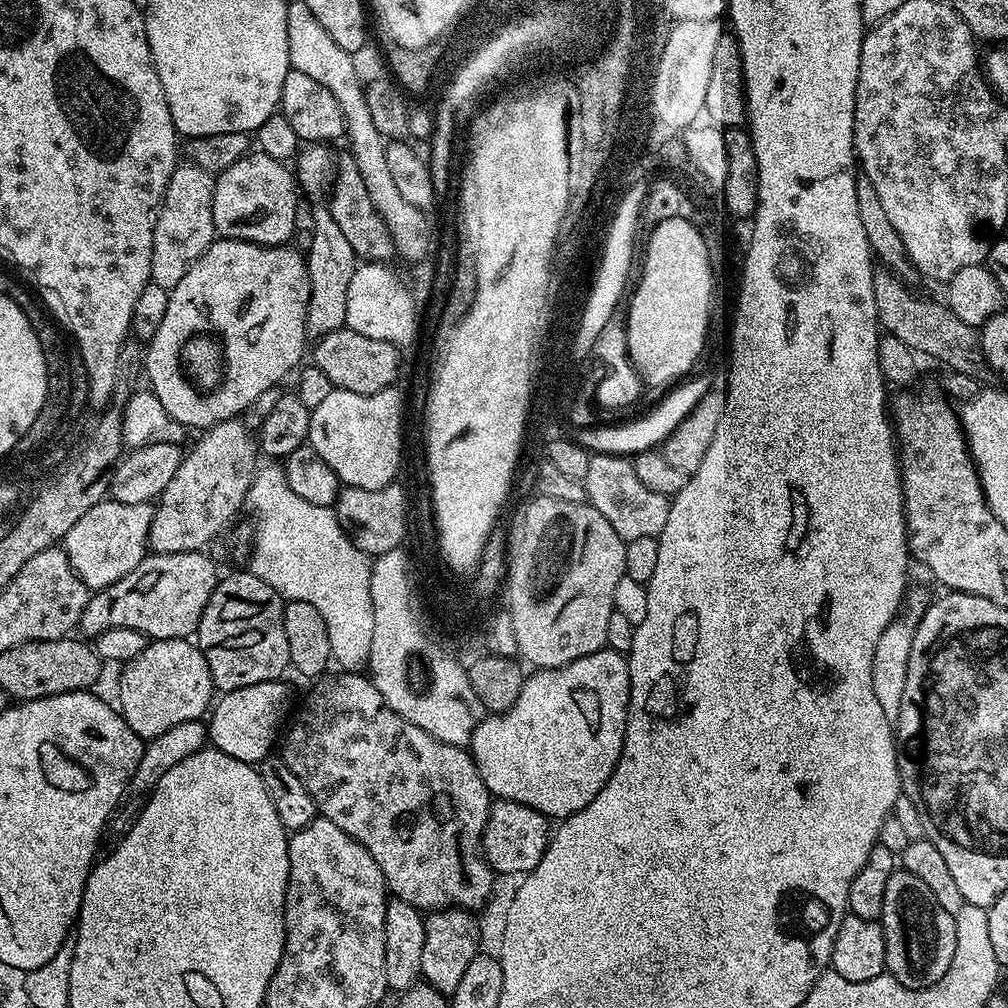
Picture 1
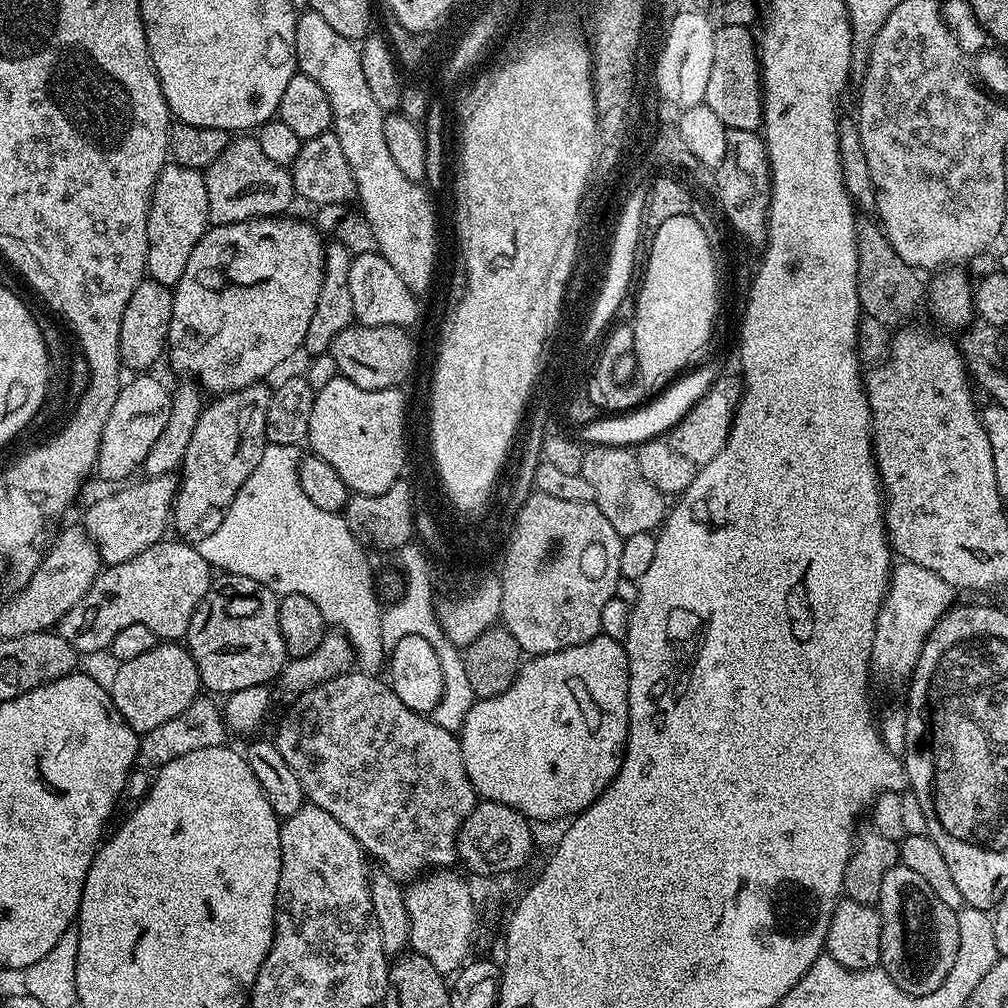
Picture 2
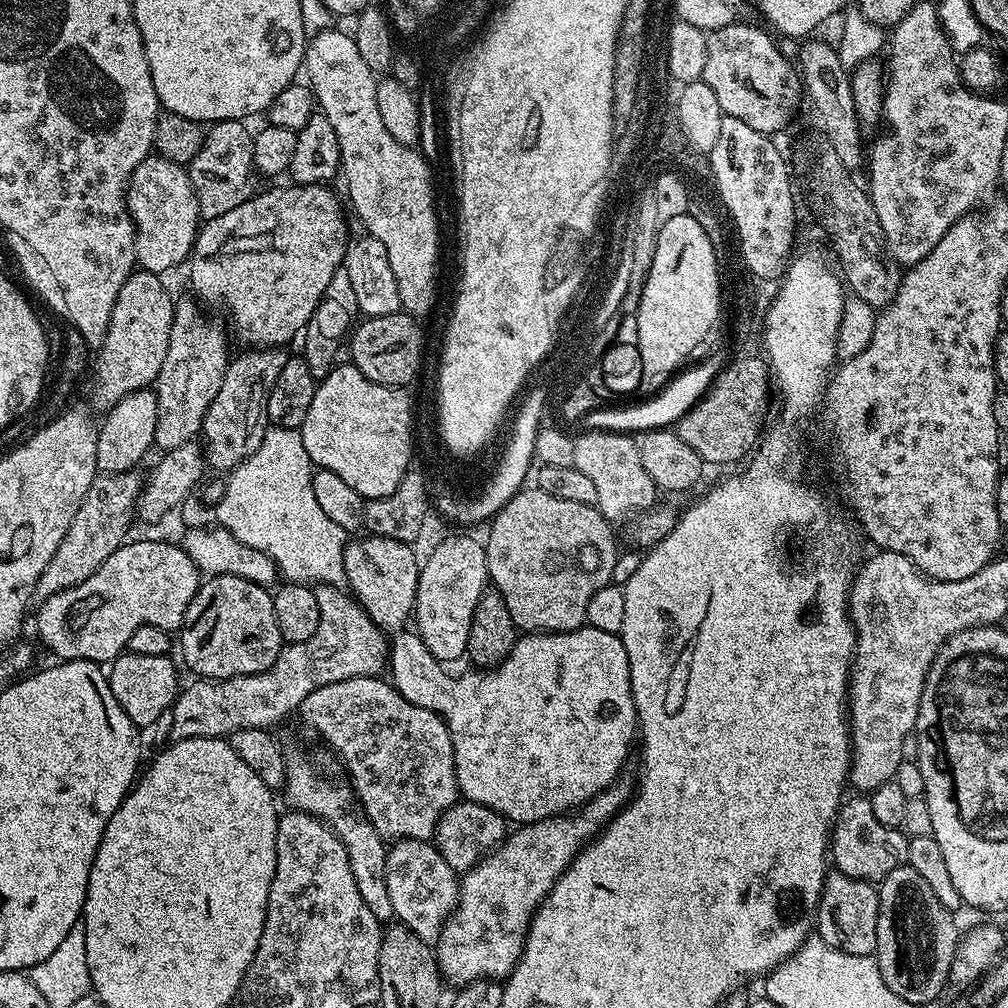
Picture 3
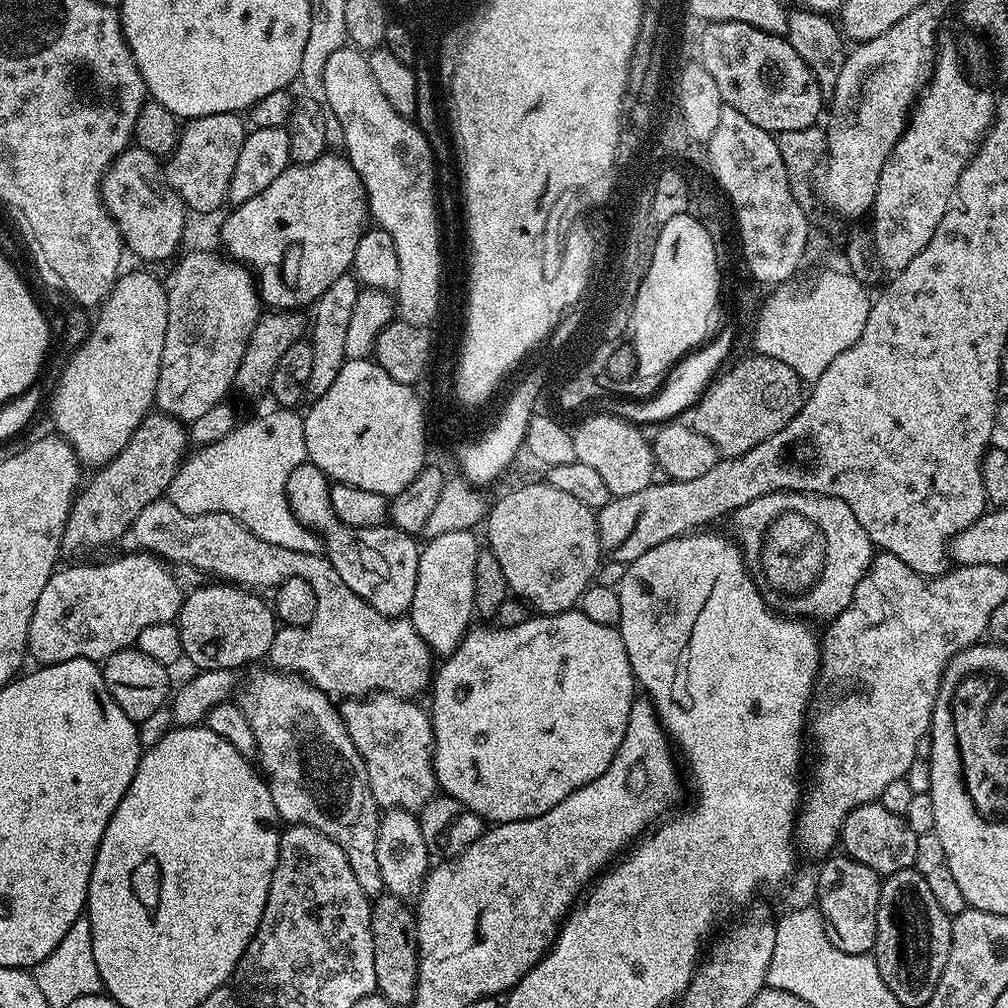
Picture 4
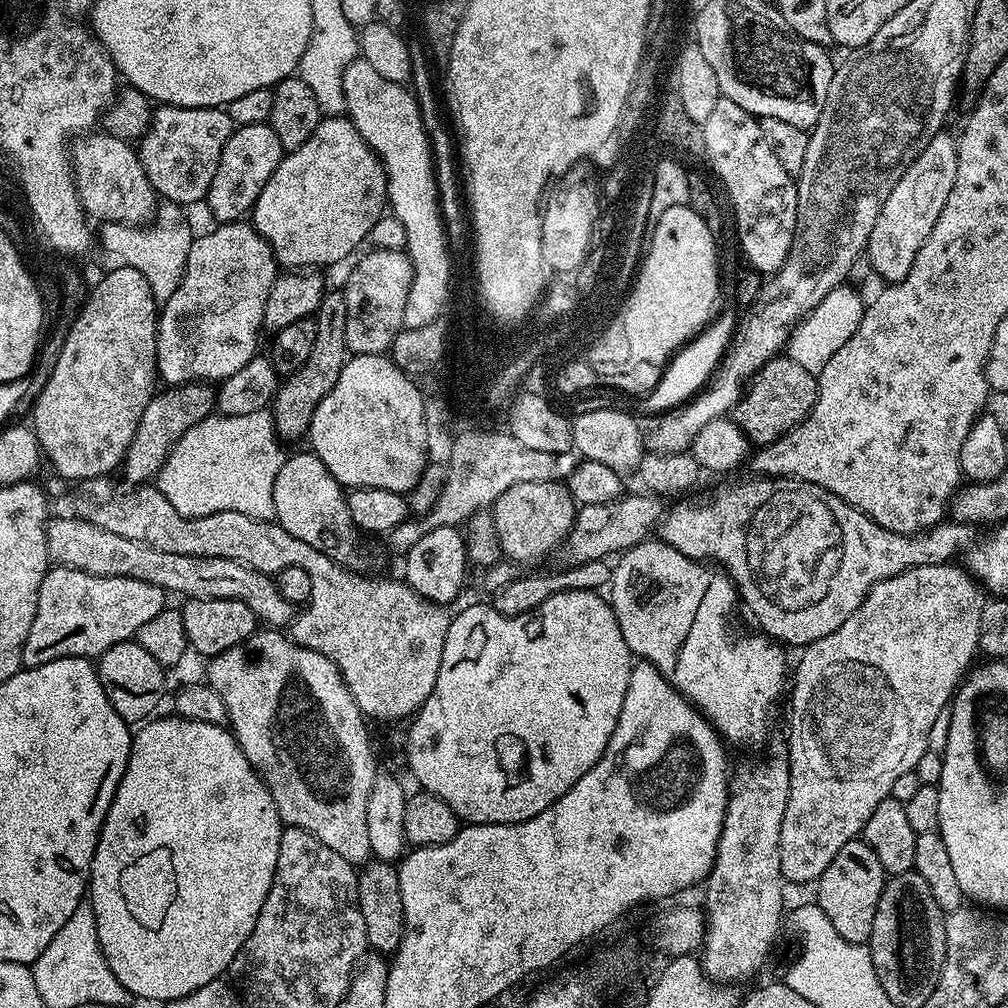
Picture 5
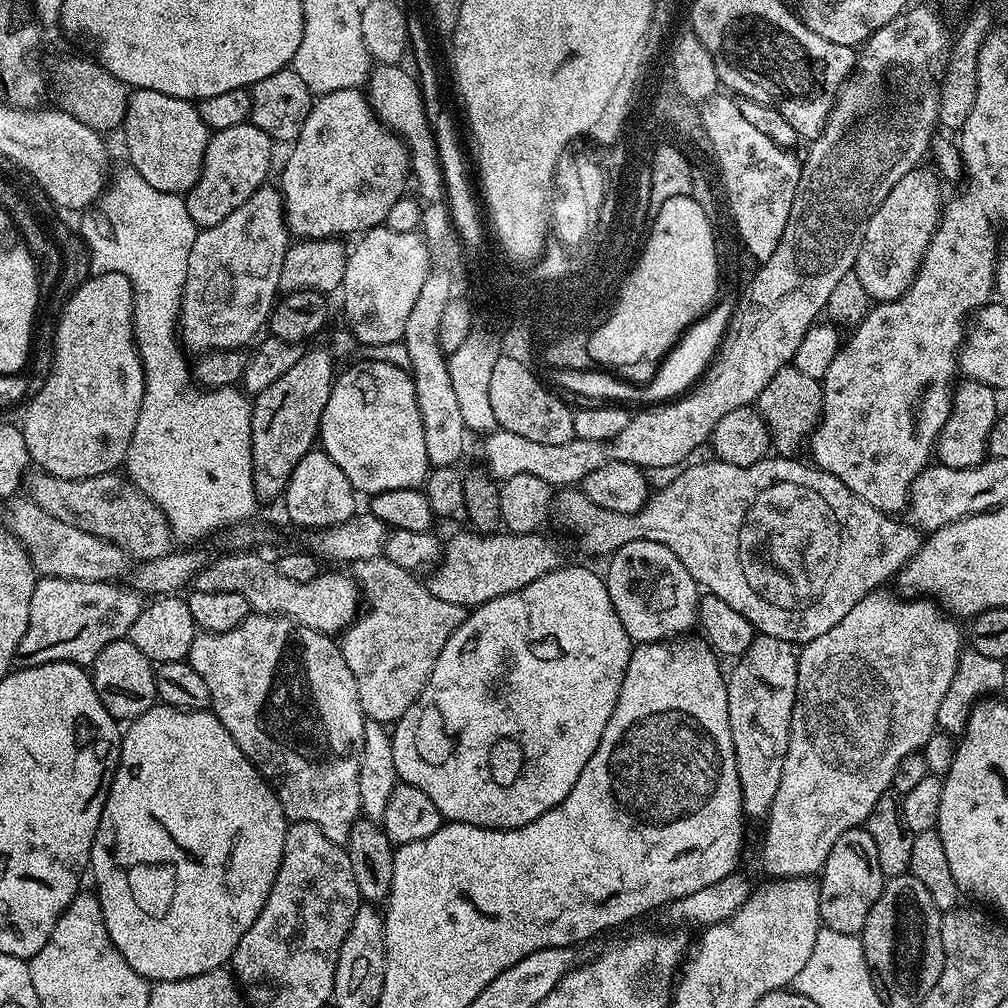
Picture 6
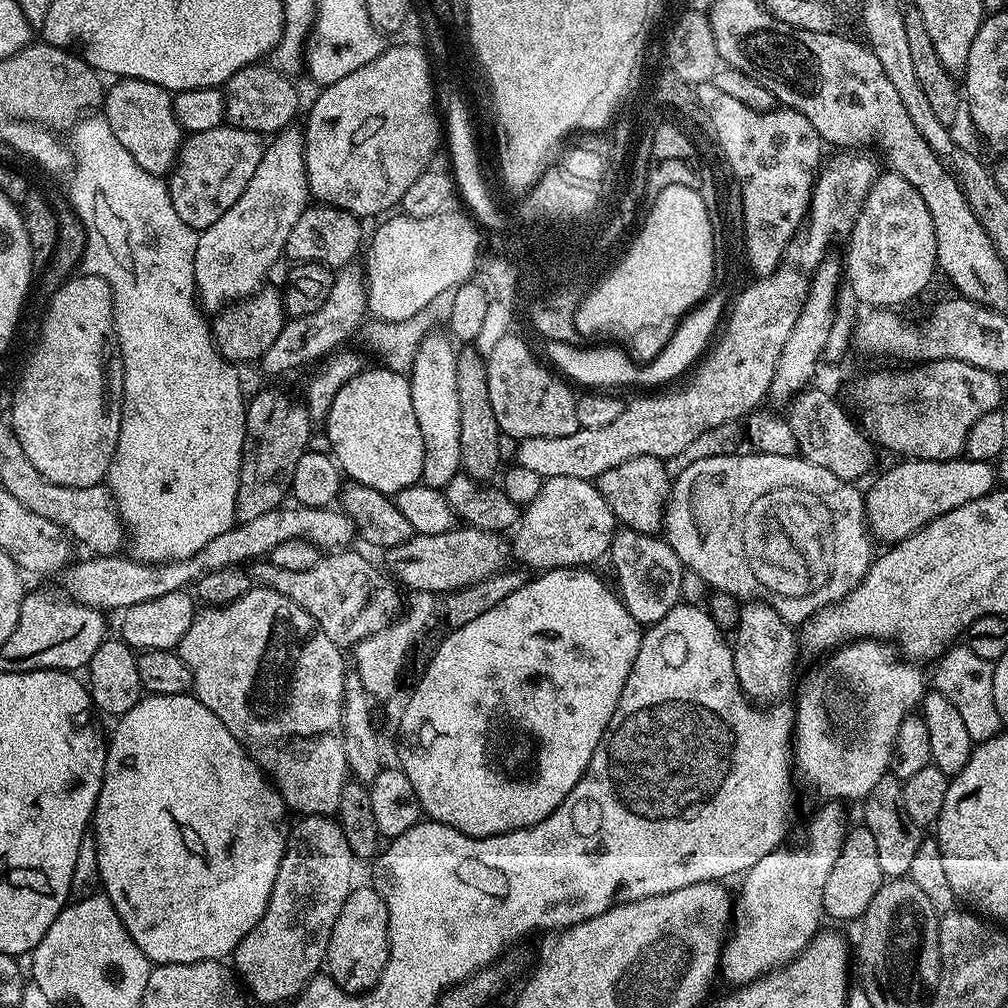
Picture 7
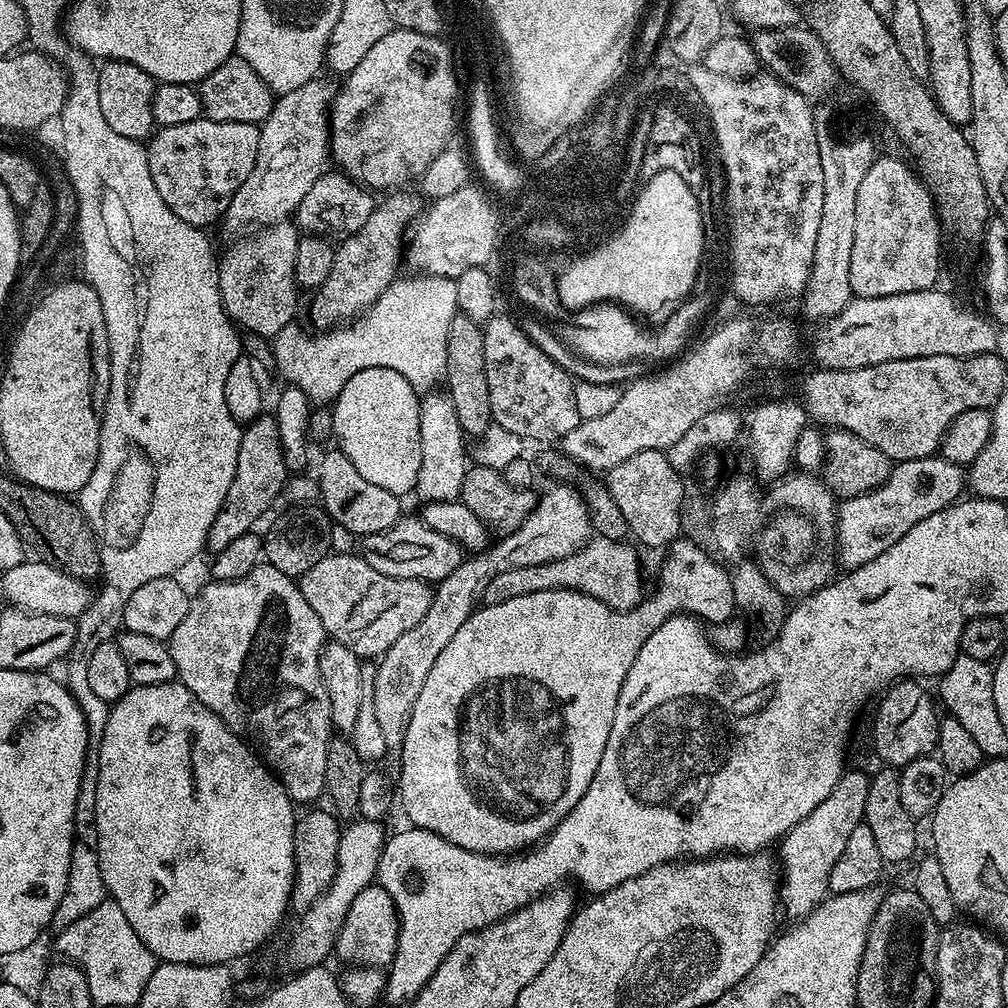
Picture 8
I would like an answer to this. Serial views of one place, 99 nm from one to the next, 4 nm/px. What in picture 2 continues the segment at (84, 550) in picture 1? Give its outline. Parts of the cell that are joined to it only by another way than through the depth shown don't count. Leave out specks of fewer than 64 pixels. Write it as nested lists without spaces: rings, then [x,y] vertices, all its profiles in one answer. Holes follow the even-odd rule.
[[[169,474],[166,476],[150,476],[147,478],[140,478],[140,481],[137,484],[129,483],[127,486],[129,488],[124,488],[121,492],[116,492],[113,496],[104,496],[101,498],[97,504],[92,504],[88,508],[88,513],[84,516],[84,521],[82,521],[82,527],[85,532],[88,534],[89,540],[92,541],[96,546],[96,551],[100,553],[100,559],[103,561],[105,565],[111,566],[114,564],[121,564],[122,562],[129,560],[130,558],[137,556],[138,554],[142,554],[142,550],[146,550],[150,546],[154,546],[155,544],[160,543],[161,540],[165,539],[166,533],[164,532],[167,528],[170,528],[170,517],[172,514],[172,506],[176,502],[176,490],[178,487],[178,480],[175,475]]]

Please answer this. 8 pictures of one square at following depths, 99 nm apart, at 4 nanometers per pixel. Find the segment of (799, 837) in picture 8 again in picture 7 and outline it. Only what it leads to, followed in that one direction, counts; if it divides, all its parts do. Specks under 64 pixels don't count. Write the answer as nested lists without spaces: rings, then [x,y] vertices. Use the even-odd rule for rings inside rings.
[[[824,806],[824,809],[808,824],[808,833],[804,836],[804,845],[801,848],[787,848],[781,846],[776,851],[766,854],[762,862],[754,862],[749,872],[743,873],[740,884],[740,900],[738,896],[738,911],[730,920],[730,935],[720,950],[721,977],[732,983],[732,986],[743,986],[754,982],[760,976],[766,976],[783,968],[806,947],[821,931],[820,920],[825,919],[822,890],[826,890],[826,878],[834,861],[842,850],[842,842],[848,833],[850,821],[844,817],[840,806]]]

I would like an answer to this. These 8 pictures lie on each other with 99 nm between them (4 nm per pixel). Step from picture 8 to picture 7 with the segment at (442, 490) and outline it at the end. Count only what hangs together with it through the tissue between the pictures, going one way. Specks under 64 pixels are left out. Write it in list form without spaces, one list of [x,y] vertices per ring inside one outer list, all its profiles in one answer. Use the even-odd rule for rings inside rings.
[[[435,334],[425,336],[419,348],[416,349],[416,357],[412,359],[408,376],[410,402],[414,402],[414,418],[418,418],[418,426],[422,430],[424,443],[422,480],[430,487],[441,490],[448,485],[450,478],[454,478],[462,471],[457,367],[455,365],[458,352],[456,348],[452,349],[453,341],[447,335],[444,336],[435,336]]]

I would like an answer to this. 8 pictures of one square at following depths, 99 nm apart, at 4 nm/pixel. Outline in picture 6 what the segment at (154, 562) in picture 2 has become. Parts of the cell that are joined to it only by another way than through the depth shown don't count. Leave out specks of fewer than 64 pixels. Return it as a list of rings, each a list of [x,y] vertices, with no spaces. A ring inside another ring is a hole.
[[[46,576],[37,579],[34,586],[34,598],[30,598],[30,622],[26,626],[26,634],[22,634],[22,642],[18,642],[16,660],[21,665],[33,668],[39,664],[66,662],[67,664],[91,665],[102,650],[115,640],[127,637],[130,626],[134,626],[134,618],[144,608],[145,601],[135,587],[123,588],[120,582],[82,582],[70,578],[54,578]]]

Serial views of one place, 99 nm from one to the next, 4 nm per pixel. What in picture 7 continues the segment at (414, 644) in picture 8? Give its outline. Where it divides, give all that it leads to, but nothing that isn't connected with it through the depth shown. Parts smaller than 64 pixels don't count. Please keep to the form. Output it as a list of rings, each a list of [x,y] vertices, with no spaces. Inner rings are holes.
[[[547,478],[541,483],[538,498],[523,505],[518,516],[518,523],[510,536],[510,552],[525,569],[547,570],[549,568],[578,568],[592,566],[595,560],[609,555],[612,539],[618,530],[618,521],[611,512],[606,499],[602,498],[597,485],[582,478]]]

